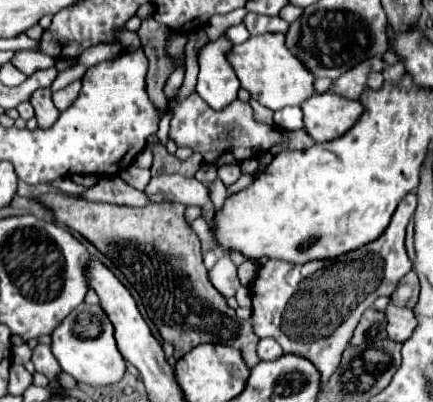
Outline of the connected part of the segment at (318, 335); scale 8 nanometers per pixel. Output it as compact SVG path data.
M408 194L396 208L384 236L366 248L348 252L336 260L314 260L308 264L288 264L268 260L256 278L252 292L252 326L258 338L274 338L284 352L308 356L322 374L322 384L338 368L356 324L378 296L396 290L402 276L412 270L404 248L406 226L416 210L416 194Z

